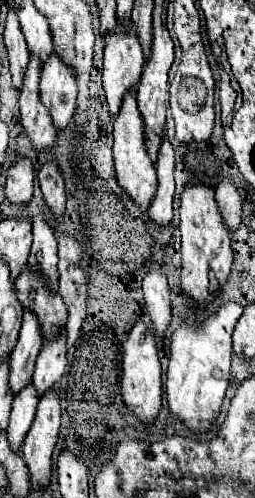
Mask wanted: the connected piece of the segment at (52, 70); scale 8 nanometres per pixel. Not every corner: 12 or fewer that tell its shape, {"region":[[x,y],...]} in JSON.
{"region":[[56,54],[40,74],[40,102],[56,130],[76,110],[76,74]]}

